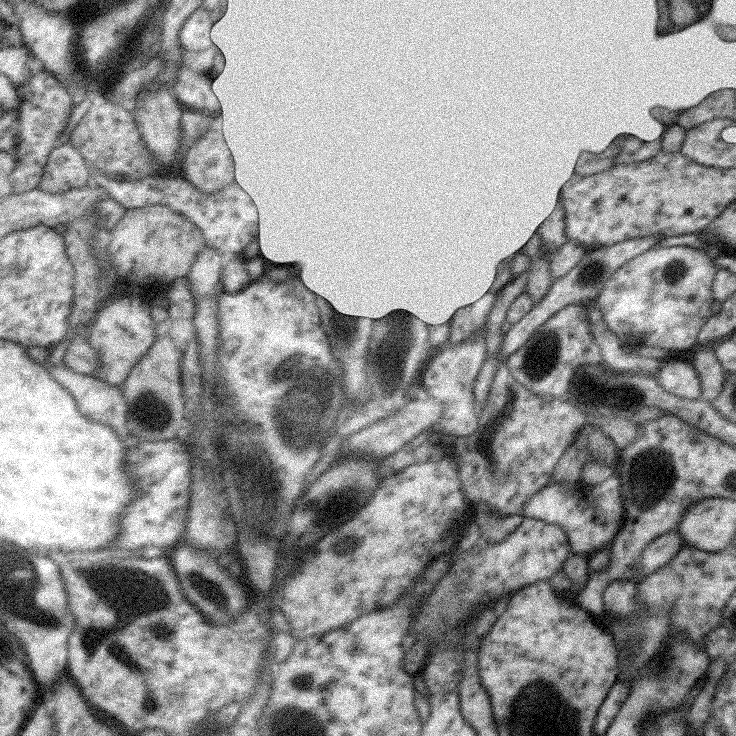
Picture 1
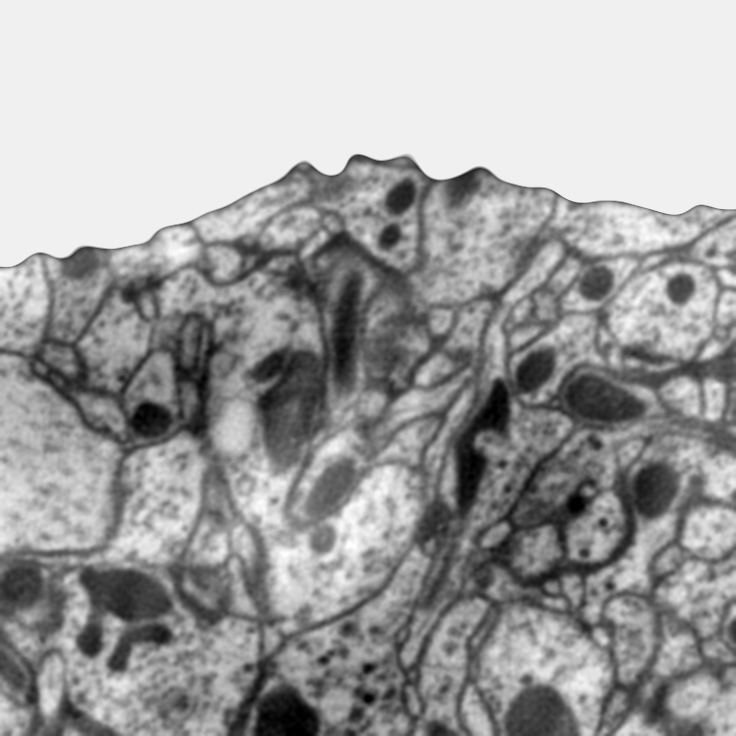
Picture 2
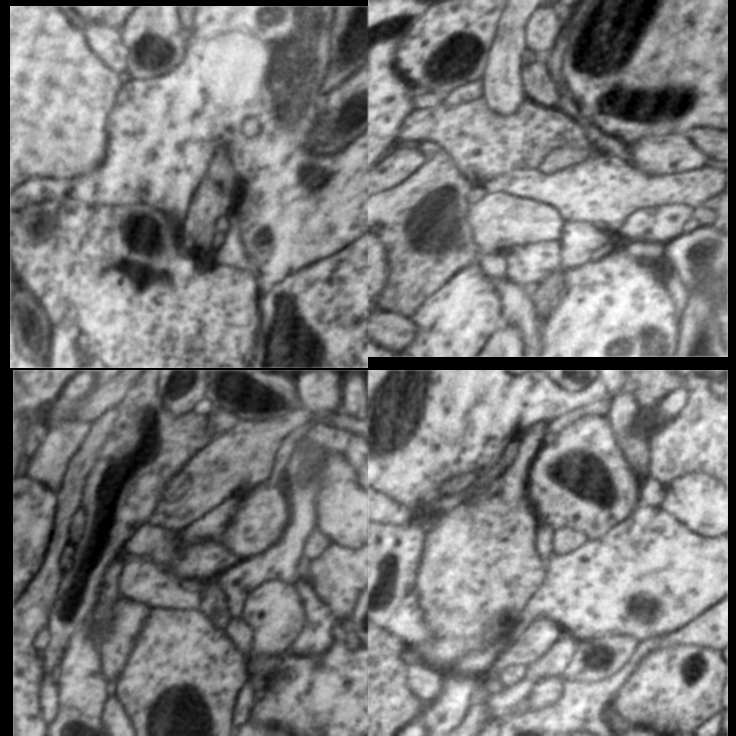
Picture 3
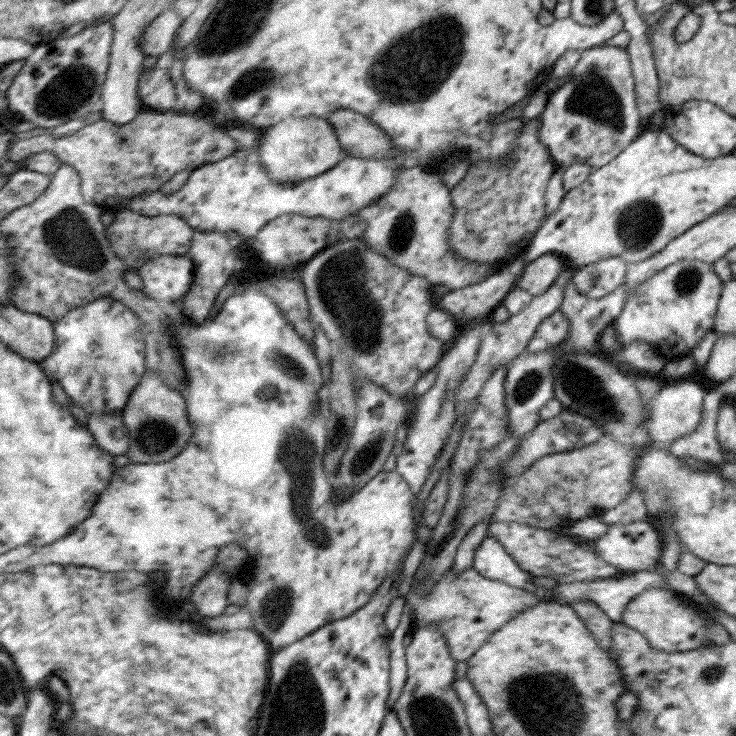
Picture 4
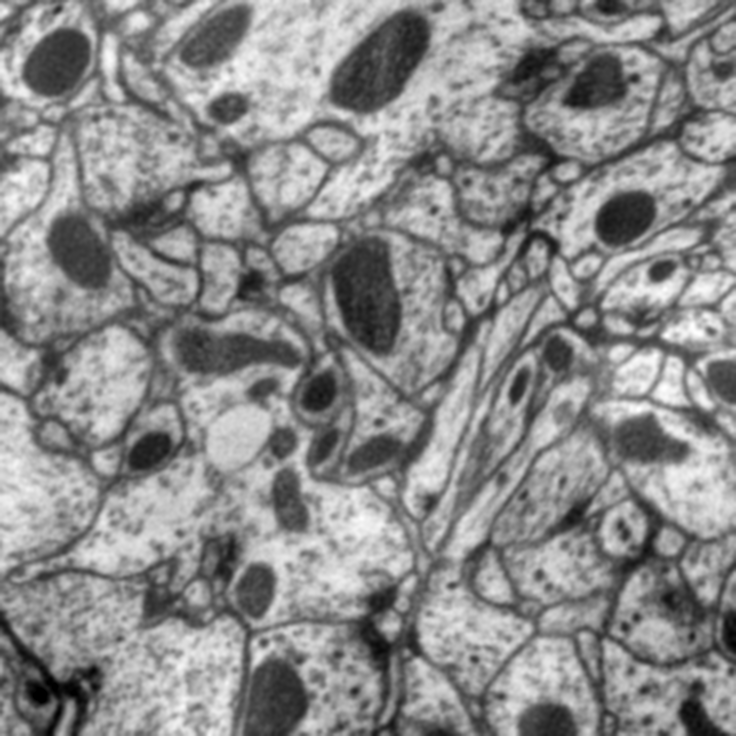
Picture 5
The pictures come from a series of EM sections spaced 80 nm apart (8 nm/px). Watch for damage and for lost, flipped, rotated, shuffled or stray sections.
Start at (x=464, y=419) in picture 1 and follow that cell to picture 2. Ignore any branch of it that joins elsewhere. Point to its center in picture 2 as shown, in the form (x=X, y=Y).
(x=439, y=366)

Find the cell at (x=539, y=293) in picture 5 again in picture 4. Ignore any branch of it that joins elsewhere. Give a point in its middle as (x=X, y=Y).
(x=509, y=339)

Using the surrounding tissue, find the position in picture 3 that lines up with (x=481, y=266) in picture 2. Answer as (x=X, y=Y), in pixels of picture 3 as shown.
(x=467, y=632)

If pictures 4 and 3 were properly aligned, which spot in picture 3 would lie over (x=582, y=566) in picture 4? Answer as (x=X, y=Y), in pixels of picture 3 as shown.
(x=216, y=560)

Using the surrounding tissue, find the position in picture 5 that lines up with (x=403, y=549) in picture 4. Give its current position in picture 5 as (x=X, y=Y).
(x=400, y=567)

